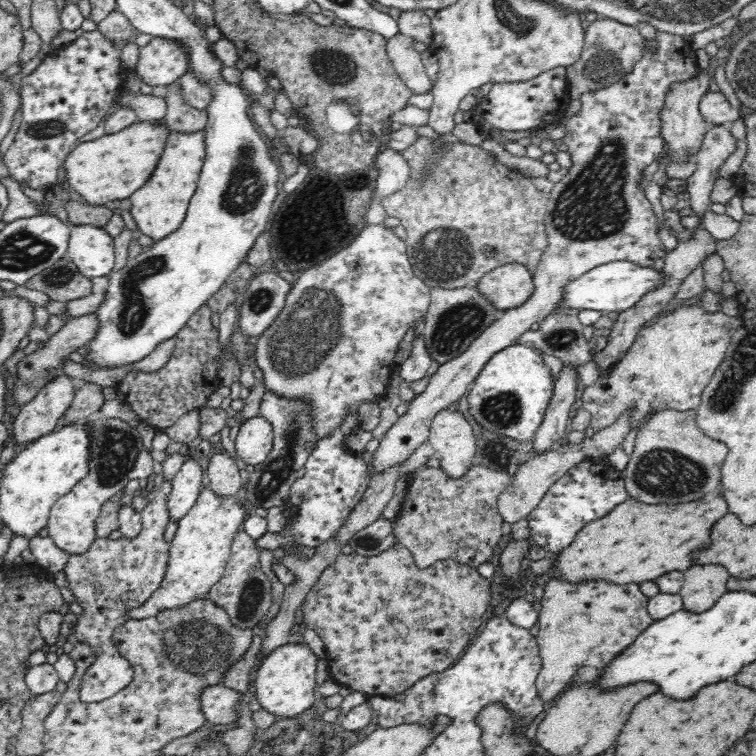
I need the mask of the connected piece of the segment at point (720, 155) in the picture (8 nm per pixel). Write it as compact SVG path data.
M712 126L704 136L700 152L696 154L697 165L693 174L686 179L687 192L690 196L690 208L698 218L704 218L704 212L709 210L710 194L712 194L714 181L719 177L719 170L723 162L727 160L728 156L736 150L736 139L730 133L730 127L727 126Z

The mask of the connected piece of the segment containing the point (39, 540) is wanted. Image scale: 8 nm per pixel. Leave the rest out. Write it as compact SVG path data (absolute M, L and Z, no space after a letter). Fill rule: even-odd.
M36 535L29 540L29 550L34 555L35 565L50 573L64 570L69 556L50 537Z

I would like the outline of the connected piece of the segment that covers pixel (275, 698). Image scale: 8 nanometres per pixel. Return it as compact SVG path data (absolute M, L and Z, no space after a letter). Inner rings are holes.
M286 643L265 656L255 679L256 698L276 717L296 717L314 704L318 657L306 643Z

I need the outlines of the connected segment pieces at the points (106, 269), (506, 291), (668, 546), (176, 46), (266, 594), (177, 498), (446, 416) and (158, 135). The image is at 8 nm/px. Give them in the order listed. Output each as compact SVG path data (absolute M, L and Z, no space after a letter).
M70 224L66 254L86 278L110 276L115 265L114 239L103 227Z
M520 263L497 266L477 284L480 293L502 311L520 306L534 292L533 274Z
M712 494L696 502L666 506L636 502L629 496L606 516L584 526L574 542L556 554L549 576L556 575L572 583L604 579L616 585L627 585L655 581L670 571L685 571L694 565L692 554L708 546L710 528L728 513L726 500Z
M153 37L146 46L139 48L139 59L134 70L142 82L155 87L158 85L168 86L186 74L188 69L190 69L188 51L182 43L170 38Z
M239 530L232 541L231 555L228 559L224 576L211 586L206 600L220 606L230 617L230 621L240 629L252 629L270 610L272 586L270 578L260 569L259 548L255 540L244 530Z
M186 460L171 480L172 488L167 496L169 520L179 521L194 506L202 488L202 468L195 460Z
M441 410L433 418L427 438L432 445L435 458L440 463L440 469L450 478L462 479L474 468L477 440L468 419L457 410Z
M160 120L138 121L114 134L99 132L71 150L63 162L62 175L73 194L91 205L109 205L113 200L129 198L151 177L170 131Z

